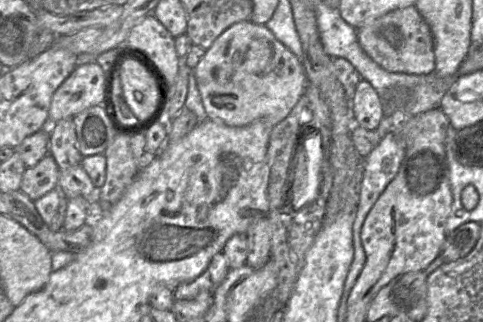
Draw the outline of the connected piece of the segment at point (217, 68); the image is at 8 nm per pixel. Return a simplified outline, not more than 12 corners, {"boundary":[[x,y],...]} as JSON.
{"boundary":[[265,25],[227,28],[192,71],[208,119],[278,124],[308,84]]}

